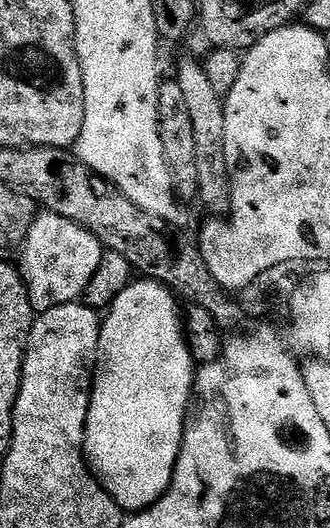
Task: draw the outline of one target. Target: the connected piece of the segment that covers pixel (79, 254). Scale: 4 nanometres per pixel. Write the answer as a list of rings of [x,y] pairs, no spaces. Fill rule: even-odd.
[[[48,213],[38,214],[19,249],[21,279],[34,312],[78,302],[84,296],[87,281],[91,281],[95,269],[99,269],[102,250],[101,242],[87,229],[75,225],[75,221]]]

